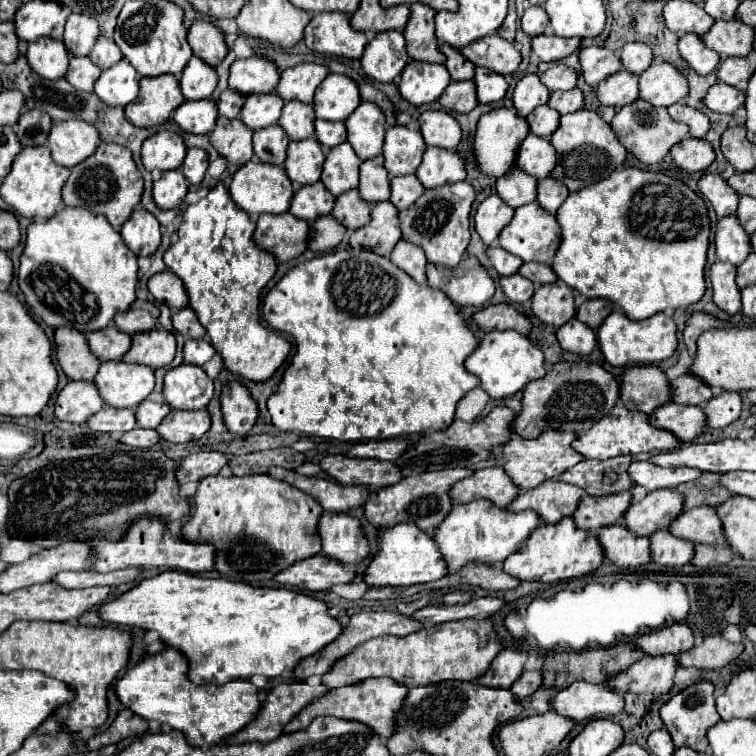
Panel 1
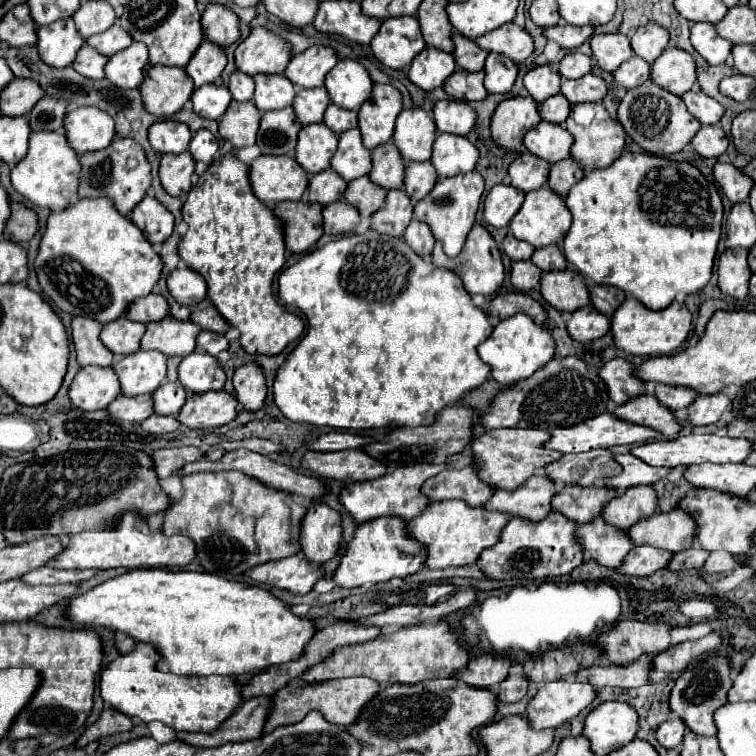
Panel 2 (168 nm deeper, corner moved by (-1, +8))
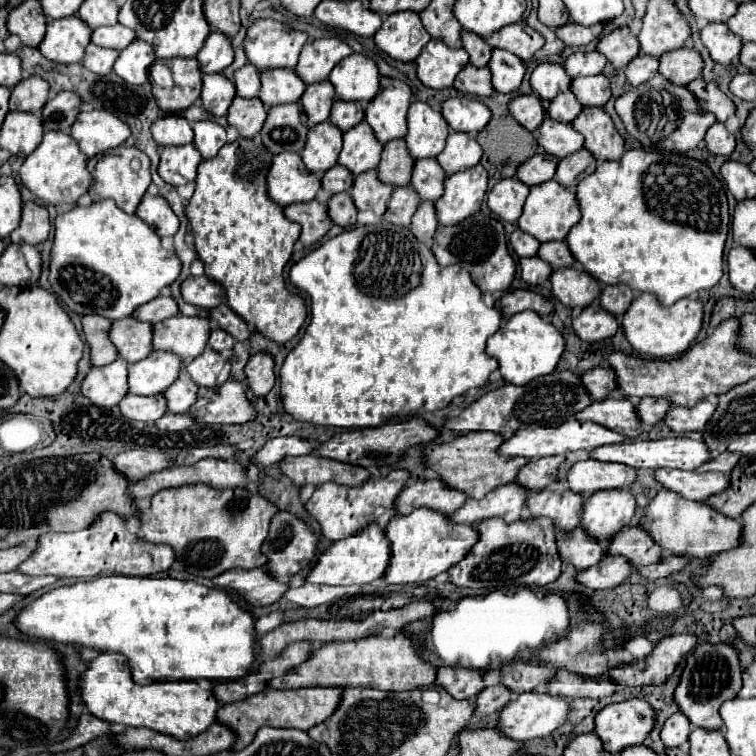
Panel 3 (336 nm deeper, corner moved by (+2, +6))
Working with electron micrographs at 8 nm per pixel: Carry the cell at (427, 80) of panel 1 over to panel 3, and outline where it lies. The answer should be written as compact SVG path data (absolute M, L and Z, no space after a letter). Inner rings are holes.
M431 39L417 57L417 79L431 89L445 89L453 85L457 73L469 63L463 49L445 47L445 43Z

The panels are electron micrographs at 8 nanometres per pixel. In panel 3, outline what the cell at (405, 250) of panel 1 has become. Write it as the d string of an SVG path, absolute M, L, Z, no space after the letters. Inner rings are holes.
M421 203L419 205L419 209L415 211L415 215L411 219L409 229L415 235L415 239L419 239L421 243L431 243L431 239L435 235L435 229L437 229L433 203Z

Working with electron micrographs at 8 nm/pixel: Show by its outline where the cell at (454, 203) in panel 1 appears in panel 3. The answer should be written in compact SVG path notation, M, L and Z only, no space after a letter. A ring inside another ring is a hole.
M477 165L445 179L445 193L435 201L437 221L445 227L473 217L487 193L487 171Z

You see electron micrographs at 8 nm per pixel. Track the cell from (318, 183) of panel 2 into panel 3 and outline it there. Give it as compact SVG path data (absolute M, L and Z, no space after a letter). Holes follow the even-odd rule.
M335 165L329 171L325 171L325 175L321 177L321 187L329 193L341 193L341 191L349 191L353 185L353 175L349 169Z

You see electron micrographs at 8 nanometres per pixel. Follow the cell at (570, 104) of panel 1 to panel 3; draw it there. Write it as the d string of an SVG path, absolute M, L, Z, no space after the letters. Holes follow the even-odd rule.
M591 75L591 77L577 77L571 81L571 91L581 105L599 105L603 107L609 97L609 79L605 75Z

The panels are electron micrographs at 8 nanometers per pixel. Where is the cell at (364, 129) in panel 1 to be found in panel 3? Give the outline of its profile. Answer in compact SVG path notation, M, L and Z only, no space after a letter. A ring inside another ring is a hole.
M381 77L381 89L365 109L365 121L373 129L379 143L399 139L407 131L405 115L409 109L411 89L399 79Z

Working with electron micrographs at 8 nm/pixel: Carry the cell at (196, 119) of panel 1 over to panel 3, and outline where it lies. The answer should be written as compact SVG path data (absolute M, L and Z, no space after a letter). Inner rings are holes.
M221 73L203 75L201 103L211 115L215 115L215 117L225 115L233 97L235 97L235 87L225 75L221 75Z

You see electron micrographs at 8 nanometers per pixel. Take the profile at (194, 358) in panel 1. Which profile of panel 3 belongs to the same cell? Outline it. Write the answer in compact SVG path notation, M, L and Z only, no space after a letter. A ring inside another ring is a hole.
M213 329L209 335L209 341L207 341L207 345L217 353L221 353L225 349L233 349L233 343L235 343L233 337L221 329Z

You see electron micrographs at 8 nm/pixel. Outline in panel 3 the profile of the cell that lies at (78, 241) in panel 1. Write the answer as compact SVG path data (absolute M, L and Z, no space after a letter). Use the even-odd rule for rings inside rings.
M111 199L91 203L89 207L75 207L55 219L55 237L49 261L49 283L59 301L73 313L105 315L109 321L129 317L139 305L155 299L163 287L173 283L179 275L181 263L175 253L161 247L157 233L137 215L123 213Z

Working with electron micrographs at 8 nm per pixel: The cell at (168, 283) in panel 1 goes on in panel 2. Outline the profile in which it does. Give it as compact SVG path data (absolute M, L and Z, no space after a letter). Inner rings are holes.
M176 269L168 277L168 289L170 289L170 295L180 305L188 305L188 307L194 307L196 303L204 301L208 293L206 281L192 269Z

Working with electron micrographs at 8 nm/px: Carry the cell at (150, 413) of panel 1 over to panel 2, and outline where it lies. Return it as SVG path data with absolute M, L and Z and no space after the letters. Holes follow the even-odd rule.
M164 383L152 397L158 415L178 415L182 405L186 403L188 391L180 383Z

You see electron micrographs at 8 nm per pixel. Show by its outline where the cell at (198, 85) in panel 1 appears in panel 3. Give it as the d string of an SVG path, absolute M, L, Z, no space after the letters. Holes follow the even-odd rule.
M213 31L207 39L201 51L197 53L197 61L201 67L201 73L223 73L225 67L233 63L233 47L231 39L227 35L219 35Z

